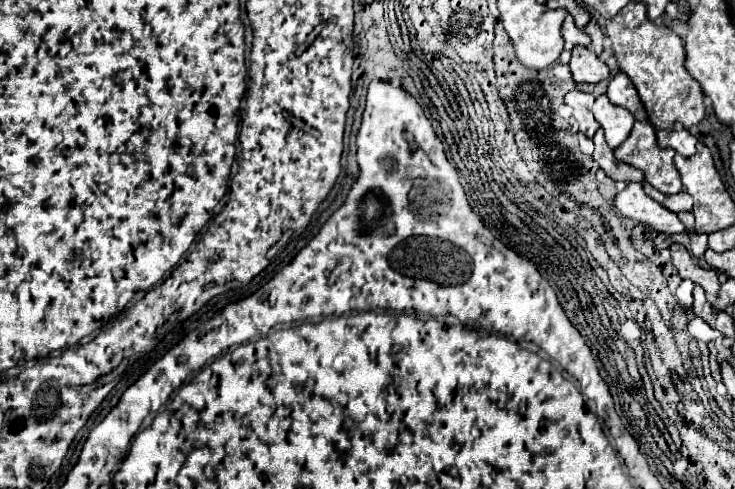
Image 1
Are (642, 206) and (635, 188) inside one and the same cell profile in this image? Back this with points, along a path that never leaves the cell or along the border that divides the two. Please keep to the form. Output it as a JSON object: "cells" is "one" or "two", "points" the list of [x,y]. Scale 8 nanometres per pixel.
{"cells":"one","points":[[639,201]]}

